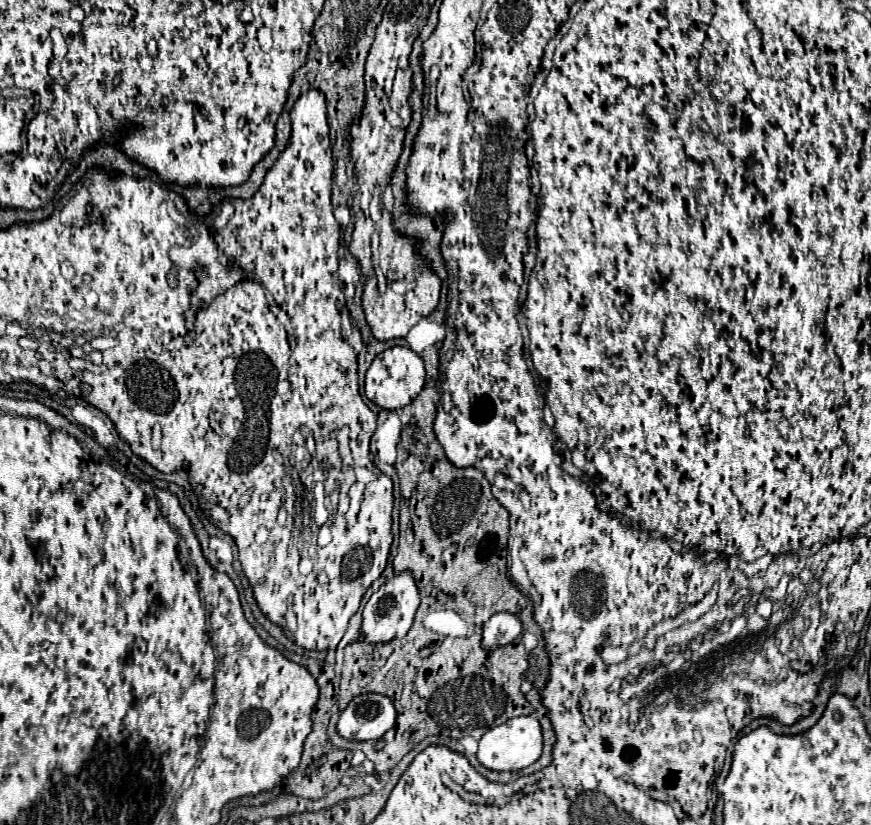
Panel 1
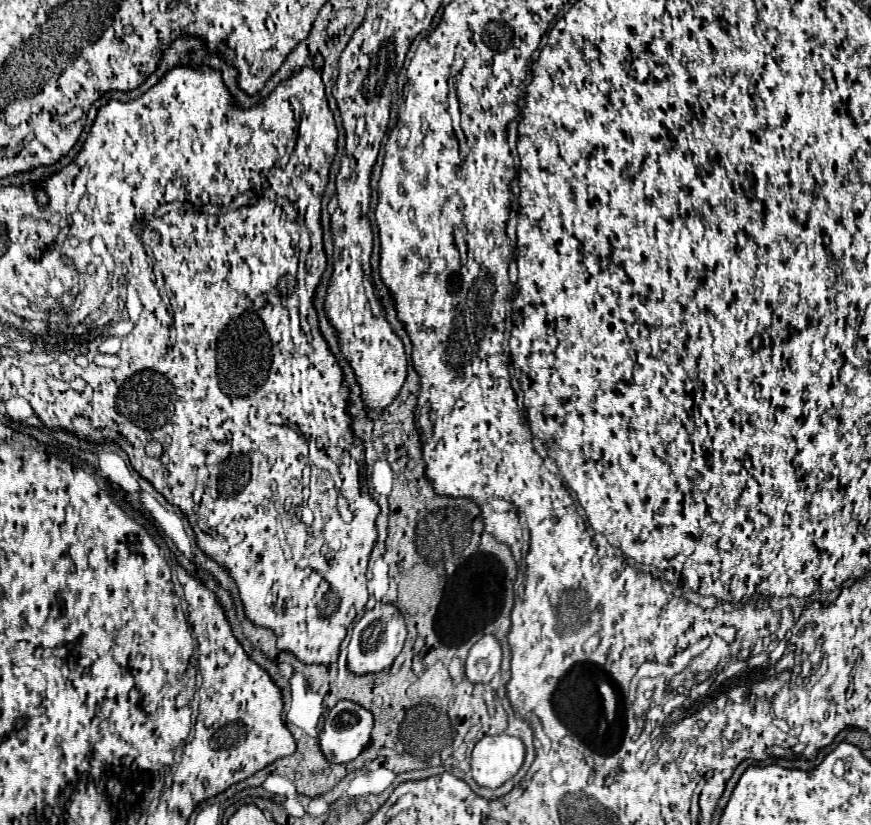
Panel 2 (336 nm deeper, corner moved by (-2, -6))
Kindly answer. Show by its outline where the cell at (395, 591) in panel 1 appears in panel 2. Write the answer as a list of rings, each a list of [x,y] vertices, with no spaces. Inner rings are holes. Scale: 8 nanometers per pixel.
[[[376,604],[370,612],[366,612],[352,630],[352,640],[348,646],[348,668],[350,672],[362,676],[370,672],[380,672],[392,666],[394,658],[402,652],[406,638],[404,616],[398,612],[394,604]]]

